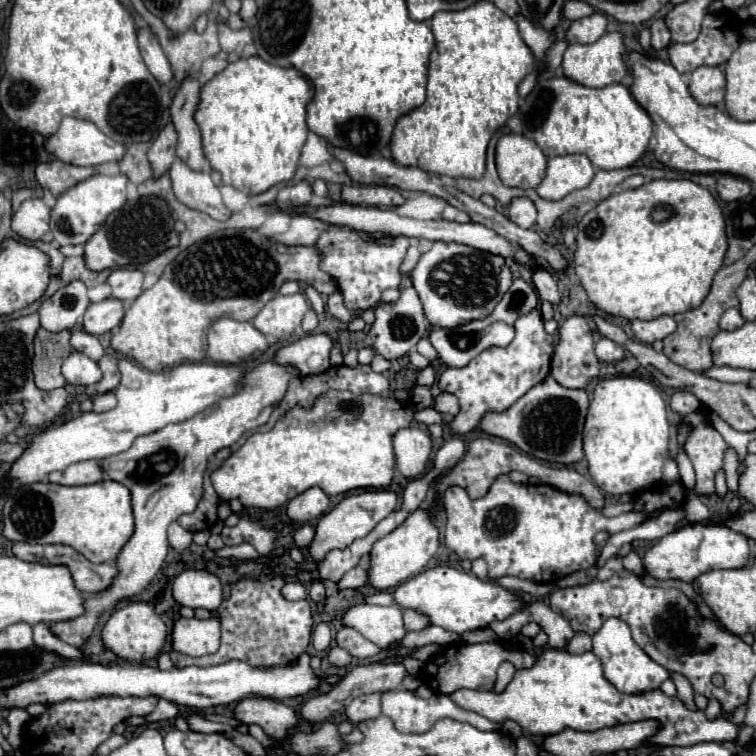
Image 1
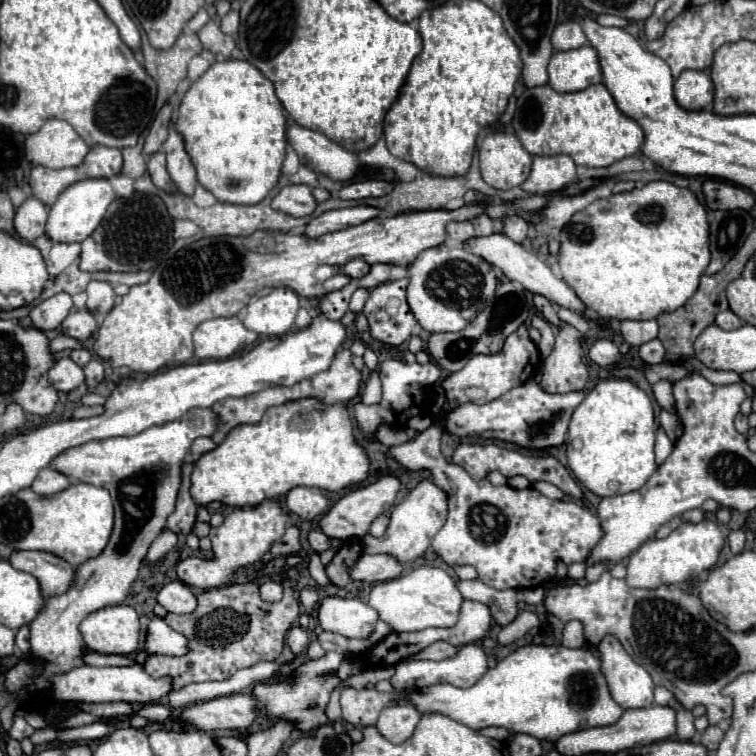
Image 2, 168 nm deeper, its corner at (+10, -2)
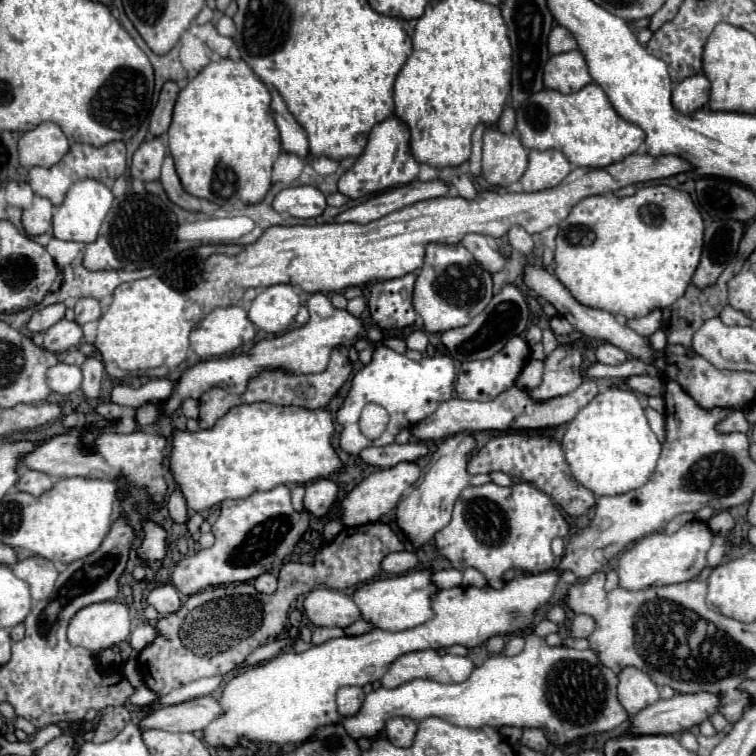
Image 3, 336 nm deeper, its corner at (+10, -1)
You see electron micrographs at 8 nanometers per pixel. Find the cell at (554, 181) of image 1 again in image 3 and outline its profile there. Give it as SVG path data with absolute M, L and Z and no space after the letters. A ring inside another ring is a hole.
M530 151L528 169L520 179L524 191L542 191L556 187L572 171L562 151Z

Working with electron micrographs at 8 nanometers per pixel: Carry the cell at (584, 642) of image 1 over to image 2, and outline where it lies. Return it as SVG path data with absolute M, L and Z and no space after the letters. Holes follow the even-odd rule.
M572 620L564 626L564 632L562 632L562 644L566 648L582 648L586 644L586 638L584 638L584 628L578 620Z

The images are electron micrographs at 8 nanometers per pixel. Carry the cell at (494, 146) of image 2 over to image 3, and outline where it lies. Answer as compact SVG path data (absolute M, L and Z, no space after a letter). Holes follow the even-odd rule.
M486 129L484 153L482 153L482 175L490 185L508 187L524 175L528 167L528 151L520 139L510 133Z

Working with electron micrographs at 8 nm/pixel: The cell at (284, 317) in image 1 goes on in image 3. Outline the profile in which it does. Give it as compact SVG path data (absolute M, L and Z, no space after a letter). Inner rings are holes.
M272 285L262 291L248 309L248 319L266 333L284 331L296 317L300 297L292 285Z

